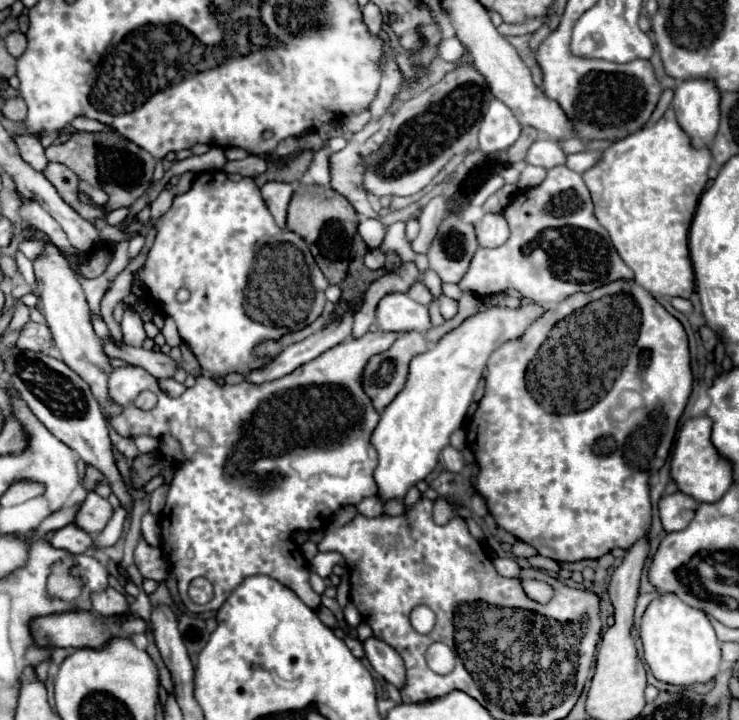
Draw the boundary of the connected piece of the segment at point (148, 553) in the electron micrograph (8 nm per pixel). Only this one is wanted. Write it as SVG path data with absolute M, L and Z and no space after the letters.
M144 538L138 540L138 546L134 550L134 560L136 560L136 566L138 566L138 570L142 572L144 578L152 578L152 580L158 580L158 582L166 580L168 562L166 562L162 550L150 546Z

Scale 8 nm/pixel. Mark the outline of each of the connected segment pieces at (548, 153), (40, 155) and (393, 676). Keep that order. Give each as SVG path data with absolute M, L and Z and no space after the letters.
M538 140L530 146L526 162L542 168L554 168L566 162L566 152L554 140Z
M16 136L16 144L20 148L20 156L34 168L34 170L44 170L48 160L44 154L44 146L36 136Z
M366 638L362 646L372 668L380 676L384 676L390 684L394 684L396 688L402 688L404 686L404 662L398 656L398 652L394 652L394 648L390 648L386 642L376 640L376 638Z

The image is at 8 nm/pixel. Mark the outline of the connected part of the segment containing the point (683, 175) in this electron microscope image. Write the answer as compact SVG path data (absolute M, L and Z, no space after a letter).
M668 108L666 114L652 126L646 126L602 152L602 160L582 174L592 200L598 222L608 230L614 248L620 258L634 270L634 280L652 294L690 298L694 292L694 270L688 250L688 230L698 206L698 198L708 184L708 168L712 154L708 148L694 148L690 136L678 124L674 110Z

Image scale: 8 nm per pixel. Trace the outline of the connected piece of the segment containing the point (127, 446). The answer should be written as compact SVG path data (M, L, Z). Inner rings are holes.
M112 426L108 428L110 430L110 438L112 438L112 444L128 458L128 460L134 460L136 456L138 456L138 448L136 448L136 444L130 440L130 438L126 438L126 436L120 436Z

